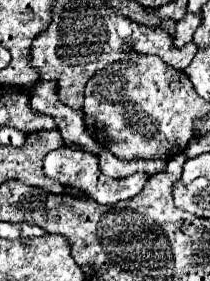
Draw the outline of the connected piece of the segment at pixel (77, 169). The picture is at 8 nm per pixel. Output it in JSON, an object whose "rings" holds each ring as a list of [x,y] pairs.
{"rings":[[[66,145],[50,151],[44,157],[44,173],[50,179],[62,183],[64,187],[76,187],[76,189],[86,191],[94,201],[98,201],[102,205],[114,205],[118,201],[136,197],[142,191],[142,187],[146,185],[146,179],[148,179],[148,175],[142,175],[142,173],[128,175],[126,179],[110,179],[110,177],[102,175],[102,171],[98,167],[98,157],[96,155],[90,155],[86,151],[74,151],[72,147],[66,147]]]}

